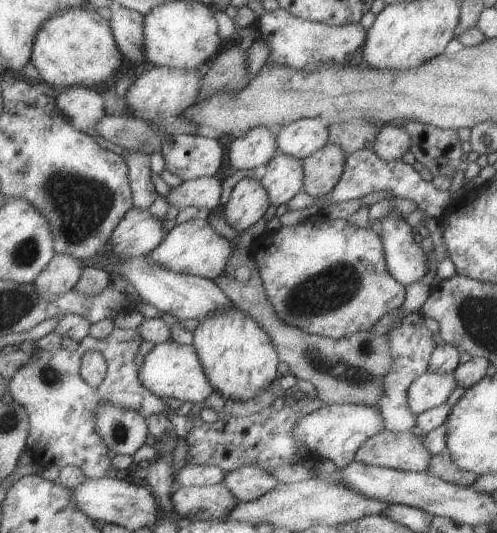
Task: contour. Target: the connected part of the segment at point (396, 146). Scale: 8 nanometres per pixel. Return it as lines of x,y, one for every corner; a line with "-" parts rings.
401,123
385,124
379,130
373,150
383,161
390,162
402,159
409,145
411,138

